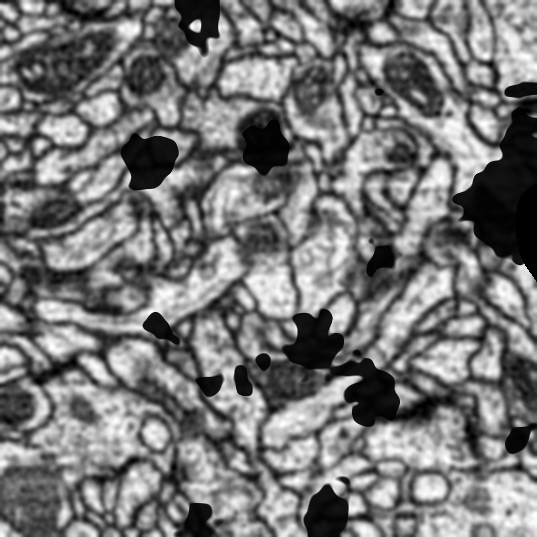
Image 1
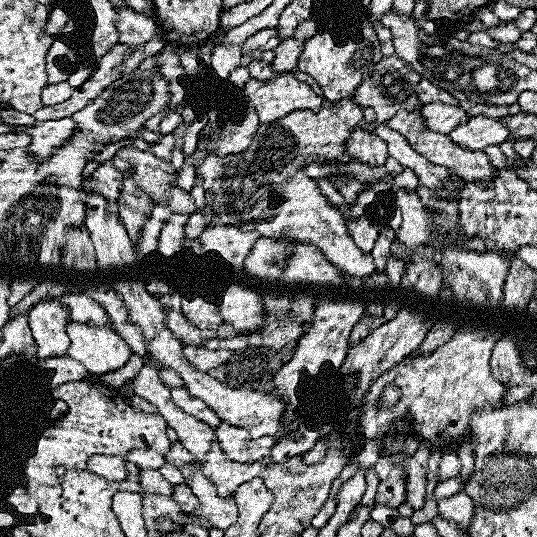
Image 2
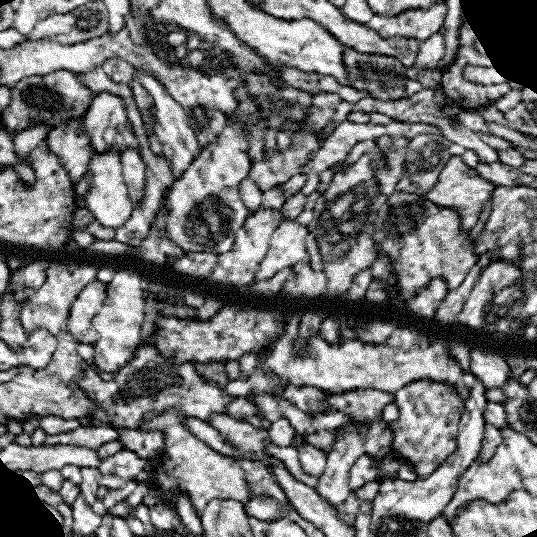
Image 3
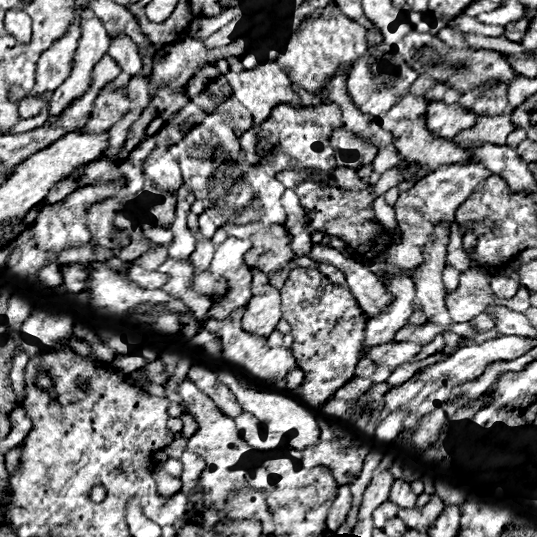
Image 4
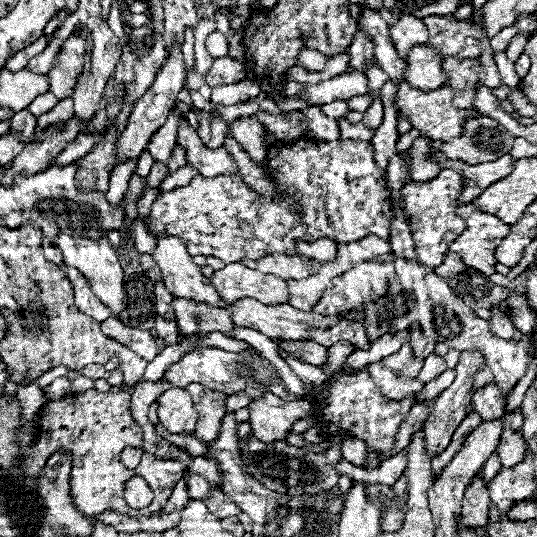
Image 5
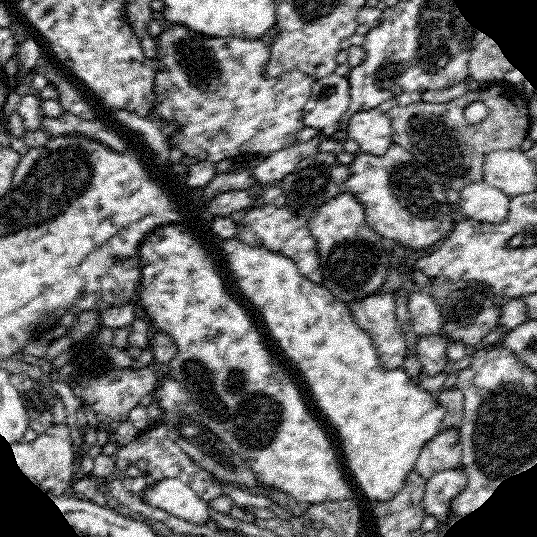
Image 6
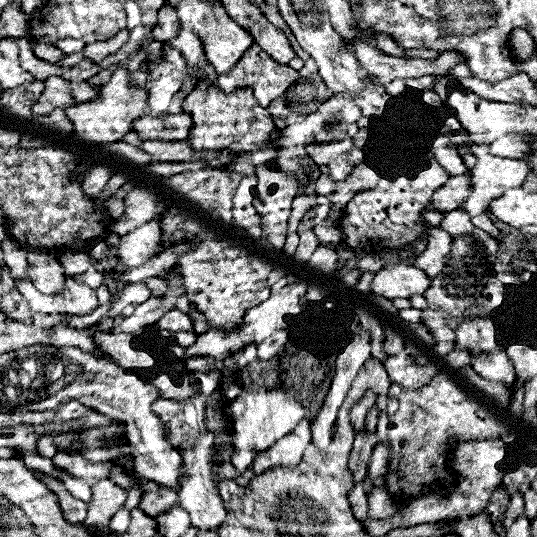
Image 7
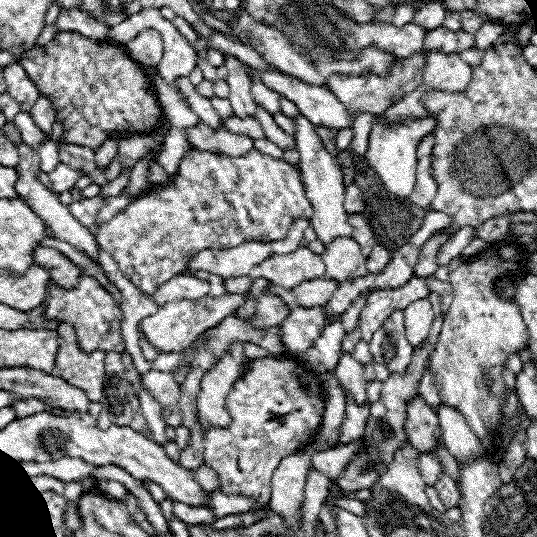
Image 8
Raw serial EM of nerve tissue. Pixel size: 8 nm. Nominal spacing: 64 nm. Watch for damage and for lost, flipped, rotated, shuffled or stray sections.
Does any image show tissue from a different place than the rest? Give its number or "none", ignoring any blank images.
6

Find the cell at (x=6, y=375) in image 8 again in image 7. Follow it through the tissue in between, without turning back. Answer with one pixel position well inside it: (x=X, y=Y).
(x=250, y=17)

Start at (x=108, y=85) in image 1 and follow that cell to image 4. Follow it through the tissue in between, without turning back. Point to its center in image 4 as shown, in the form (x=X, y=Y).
(x=422, y=88)

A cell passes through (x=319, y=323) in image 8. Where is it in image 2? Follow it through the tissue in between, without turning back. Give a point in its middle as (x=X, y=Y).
(x=196, y=220)

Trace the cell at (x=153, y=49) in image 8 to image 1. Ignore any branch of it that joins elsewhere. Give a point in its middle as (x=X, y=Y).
(x=215, y=270)

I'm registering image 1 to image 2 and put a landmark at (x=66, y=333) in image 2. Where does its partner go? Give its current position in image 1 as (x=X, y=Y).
(x=473, y=348)

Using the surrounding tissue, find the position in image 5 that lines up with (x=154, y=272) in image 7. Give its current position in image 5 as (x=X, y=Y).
(x=223, y=143)

